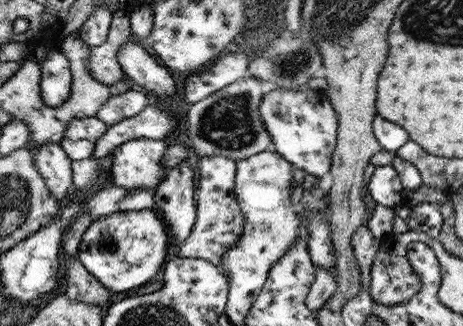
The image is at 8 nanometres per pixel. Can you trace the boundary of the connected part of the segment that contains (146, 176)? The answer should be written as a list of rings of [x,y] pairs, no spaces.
[[[136,139],[122,143],[112,151],[113,186],[133,190],[154,190],[166,179],[167,169],[162,166],[162,159],[166,151],[166,143],[161,140]]]

